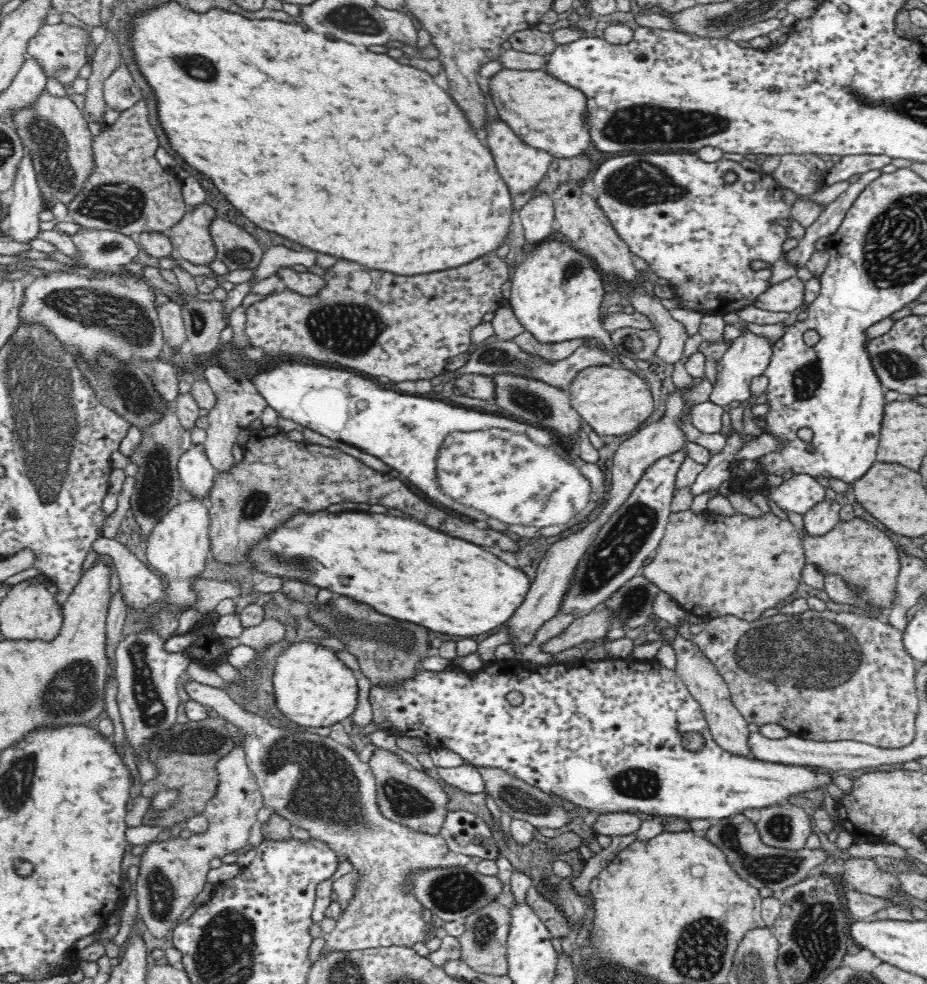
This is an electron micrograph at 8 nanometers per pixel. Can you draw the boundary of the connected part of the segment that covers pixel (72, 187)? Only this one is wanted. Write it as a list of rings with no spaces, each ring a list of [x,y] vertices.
[[[42,88],[36,102],[24,108],[14,108],[10,115],[26,154],[31,157],[42,195],[52,195],[68,205],[82,190],[93,170],[92,133],[82,110],[68,95],[52,95],[48,89]]]

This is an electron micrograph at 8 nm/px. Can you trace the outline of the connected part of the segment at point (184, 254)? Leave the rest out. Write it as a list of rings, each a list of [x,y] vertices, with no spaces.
[[[204,202],[189,209],[184,217],[168,230],[175,255],[192,262],[208,264],[216,258],[216,247],[210,226],[216,218],[216,210]]]

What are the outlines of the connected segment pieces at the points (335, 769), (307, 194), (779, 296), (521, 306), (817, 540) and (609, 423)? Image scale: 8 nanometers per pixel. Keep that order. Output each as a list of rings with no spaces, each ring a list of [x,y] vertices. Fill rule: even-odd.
[[[193,680],[187,681],[184,689],[191,700],[216,710],[224,718],[231,719],[242,734],[245,760],[248,769],[256,777],[256,784],[265,806],[272,806],[276,814],[288,818],[292,825],[306,828],[310,836],[331,846],[338,855],[349,856],[353,868],[361,874],[354,900],[348,906],[348,910],[339,916],[332,932],[325,935],[325,946],[320,956],[338,951],[355,955],[364,949],[387,946],[411,947],[414,942],[424,941],[426,925],[420,917],[423,911],[422,904],[414,897],[411,882],[408,884],[410,889],[407,890],[407,895],[400,889],[406,880],[406,874],[410,870],[416,872],[416,868],[424,870],[442,866],[466,866],[473,858],[452,852],[440,833],[431,835],[416,832],[384,817],[376,803],[376,783],[371,767],[368,763],[362,762],[347,745],[336,742],[330,736],[273,726],[268,718],[236,704],[223,690],[204,686]]]
[[[174,1],[164,3],[154,8],[143,15],[137,15],[132,18],[132,48],[134,48],[134,56],[136,56],[136,62],[142,72],[142,76],[148,80],[148,84],[152,86],[154,94],[156,94],[156,100],[158,100],[158,114],[160,114],[160,124],[164,126],[166,134],[168,134],[168,140],[170,140],[170,147],[172,150],[176,150],[176,154],[184,159],[186,164],[190,164],[190,168],[206,174],[216,186],[218,190],[248,218],[252,220],[256,226],[264,228],[264,230],[270,230],[270,232],[276,232],[280,234],[280,237],[289,238],[302,244],[302,246],[308,246],[316,252],[324,252],[324,254],[330,254],[330,256],[338,256],[338,258],[346,258],[346,260],[352,260],[352,262],[362,262],[364,266],[372,268],[372,270],[384,270],[384,272],[392,272],[392,274],[398,274],[398,276],[416,276],[418,274],[428,274],[428,272],[438,272],[438,270],[448,270],[448,268],[458,268],[459,266],[468,264],[484,254],[488,254],[490,250],[496,251],[496,248],[500,248],[500,244],[504,244],[506,236],[509,234],[510,224],[512,224],[512,198],[510,198],[510,189],[508,185],[504,184],[502,176],[498,174],[496,170],[496,164],[494,164],[494,158],[490,154],[488,148],[482,146],[482,142],[478,140],[476,132],[472,130],[470,122],[466,120],[464,112],[456,106],[456,102],[446,94],[446,90],[442,90],[440,86],[434,84],[432,75],[426,71],[414,68],[414,64],[404,65],[400,63],[400,60],[392,58],[385,54],[374,53],[366,49],[366,45],[353,45],[352,43],[342,41],[336,38],[330,38],[327,35],[318,34],[312,32],[310,29],[305,28],[302,24],[292,24],[287,22],[278,21],[275,19],[248,19],[244,18],[237,13],[216,9],[213,7],[208,12],[196,13]],[[196,70],[202,70],[206,72],[208,76],[204,78],[198,78],[196,76]]]
[[[795,275],[770,286],[753,304],[760,310],[770,312],[792,312],[804,300],[804,282]]]
[[[546,239],[528,246],[511,282],[509,304],[515,317],[540,342],[564,342],[589,336],[609,342],[610,333],[600,323],[600,306],[606,293],[602,272],[594,259],[572,242]]]
[[[855,516],[849,520],[839,519],[832,530],[822,536],[812,536],[803,526],[802,544],[808,563],[819,564],[832,574],[839,574],[855,588],[861,588],[862,598],[880,608],[890,609],[892,598],[896,594],[896,578],[900,570],[900,559],[894,542],[875,525]]]
[[[588,366],[582,368],[567,390],[571,407],[586,421],[586,426],[605,439],[633,433],[654,410],[651,386],[636,372],[618,366]]]

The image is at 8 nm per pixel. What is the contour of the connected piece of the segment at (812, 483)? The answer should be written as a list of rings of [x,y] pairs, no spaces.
[[[795,474],[780,486],[772,487],[768,498],[787,514],[804,514],[825,498],[824,487],[809,474]]]

